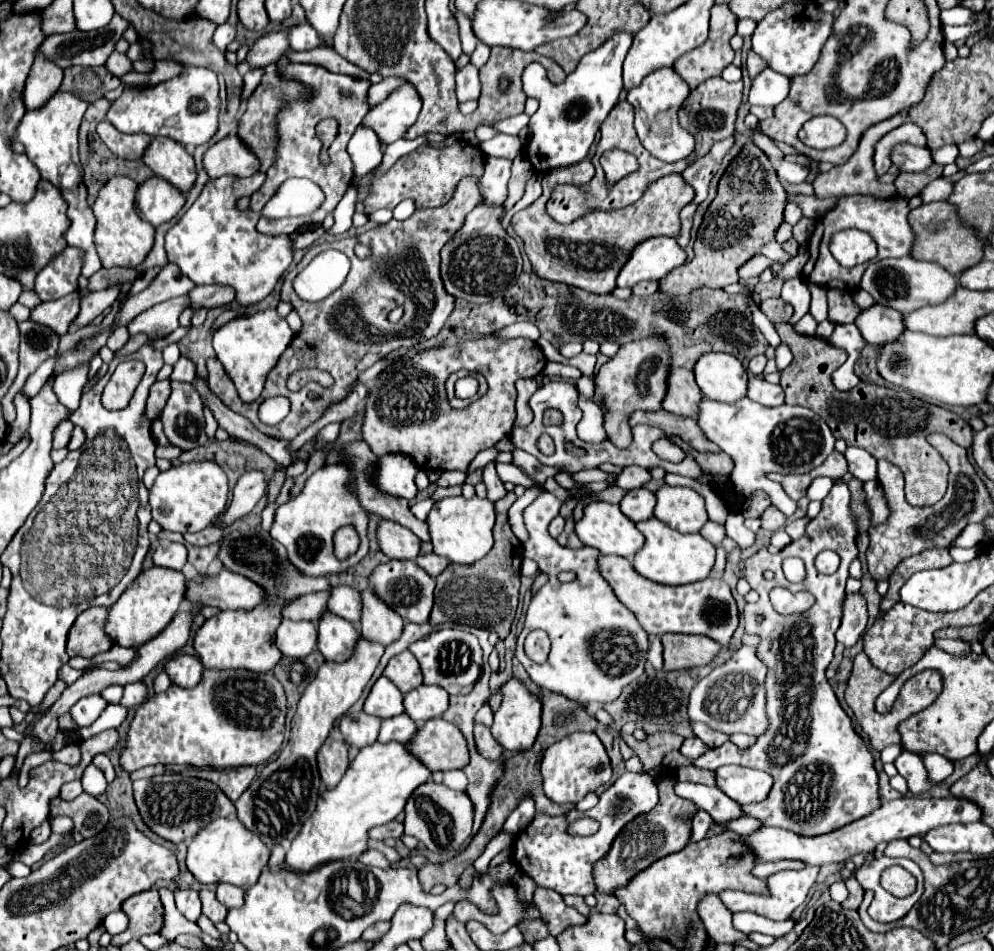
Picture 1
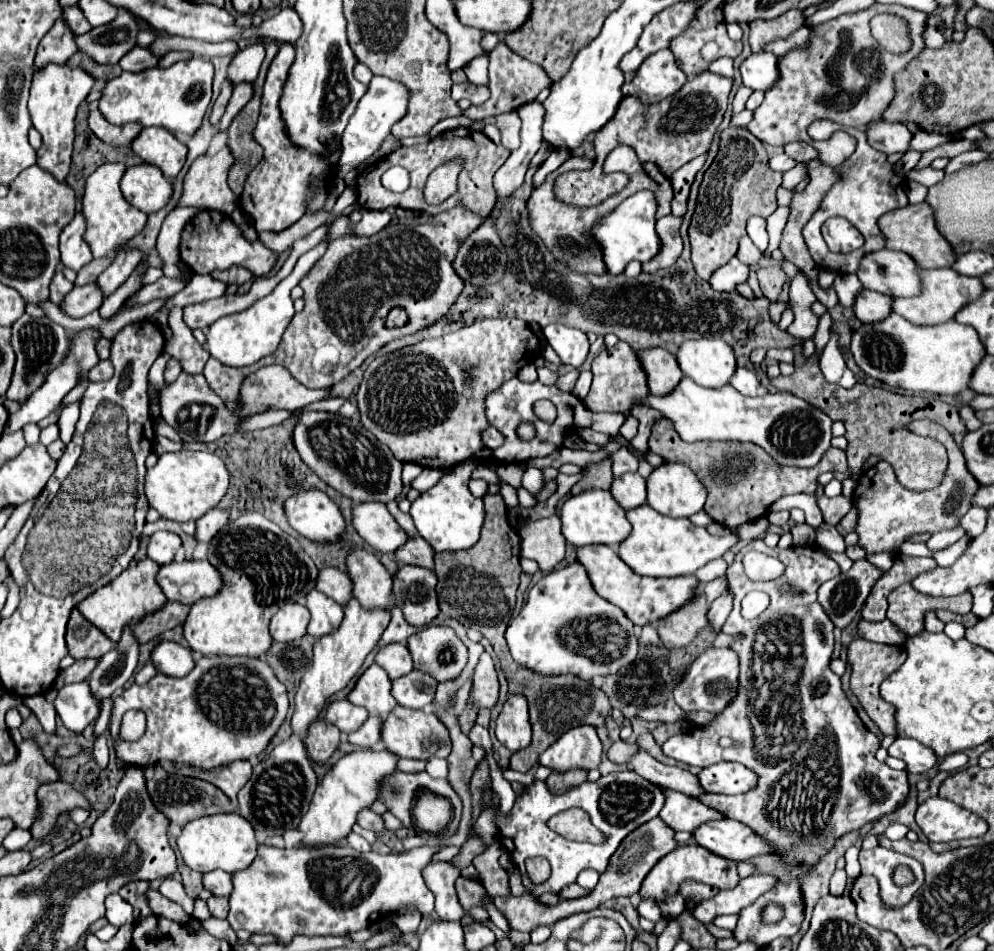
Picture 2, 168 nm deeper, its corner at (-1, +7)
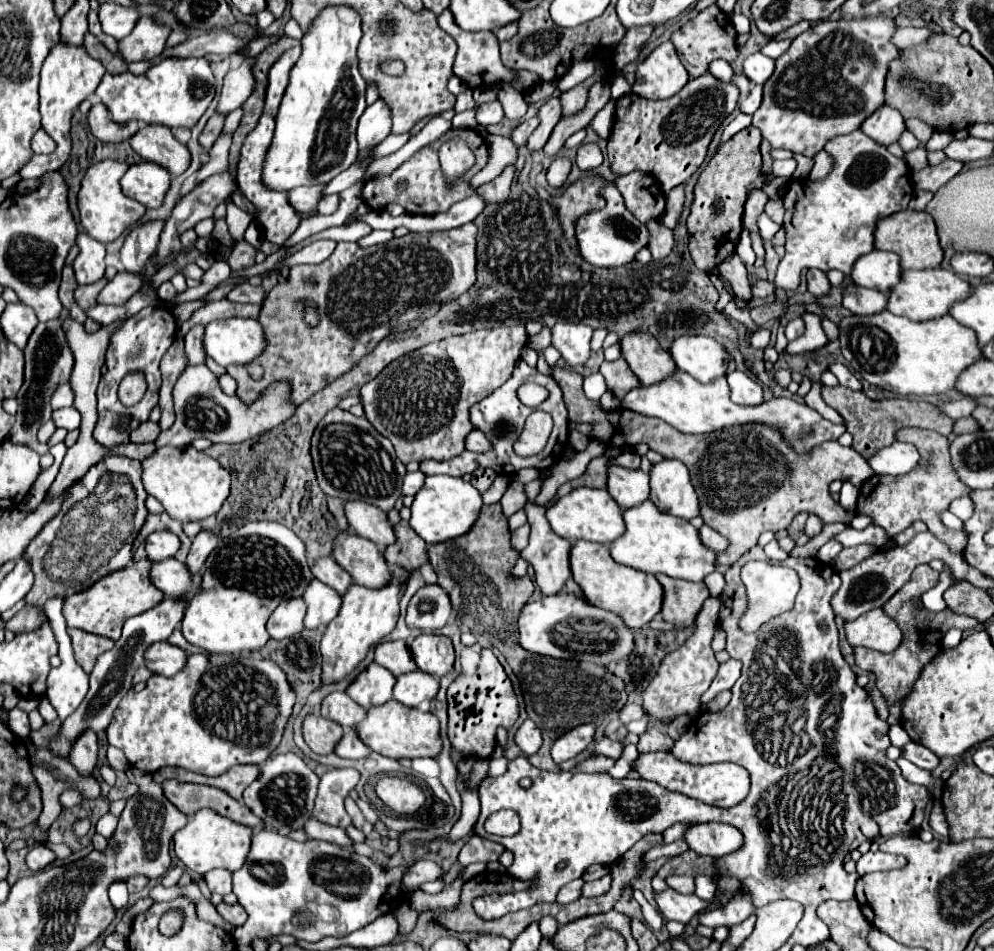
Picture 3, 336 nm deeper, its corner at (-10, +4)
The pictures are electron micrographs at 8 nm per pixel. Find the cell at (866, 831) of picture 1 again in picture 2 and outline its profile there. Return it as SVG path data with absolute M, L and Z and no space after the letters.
M727 818L701 824L701 828L693 830L693 838L699 846L727 860L747 860L775 850L773 844L761 840L749 826Z

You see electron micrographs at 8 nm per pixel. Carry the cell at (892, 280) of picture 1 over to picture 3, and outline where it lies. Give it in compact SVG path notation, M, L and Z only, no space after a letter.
M874 249L872 253L860 257L854 263L850 279L860 287L870 287L888 293L902 279L900 257L896 253Z

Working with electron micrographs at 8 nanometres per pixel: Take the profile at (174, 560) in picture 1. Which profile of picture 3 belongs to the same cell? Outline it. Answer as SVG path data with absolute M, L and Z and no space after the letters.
M156 531L146 541L146 553L150 561L164 561L176 555L180 549L180 539L170 531Z

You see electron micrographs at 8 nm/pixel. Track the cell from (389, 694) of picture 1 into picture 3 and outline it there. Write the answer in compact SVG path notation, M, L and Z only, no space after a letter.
M372 663L346 689L346 695L352 697L364 709L368 709L368 707L382 705L382 703L390 701L394 685L396 685L396 677L382 665Z

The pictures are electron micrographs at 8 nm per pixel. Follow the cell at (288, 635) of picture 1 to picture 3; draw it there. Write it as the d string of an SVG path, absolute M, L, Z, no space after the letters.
M304 599L282 601L268 619L268 633L274 639L290 639L304 629L302 619L306 615Z

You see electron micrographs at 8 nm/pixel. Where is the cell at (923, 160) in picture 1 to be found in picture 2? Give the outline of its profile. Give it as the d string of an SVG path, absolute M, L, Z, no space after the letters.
M879 120L875 124L869 124L865 128L865 134L867 134L867 142L883 154L893 154L893 152L905 154L909 150L911 132L901 122Z

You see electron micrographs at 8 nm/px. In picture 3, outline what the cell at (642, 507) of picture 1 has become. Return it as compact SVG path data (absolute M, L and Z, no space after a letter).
M610 465L608 469L608 493L624 509L636 507L648 499L650 495L648 481L650 479L644 471L622 469L616 465Z

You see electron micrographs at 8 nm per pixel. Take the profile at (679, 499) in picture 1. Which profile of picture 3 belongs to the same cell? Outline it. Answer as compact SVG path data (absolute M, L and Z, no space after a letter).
M664 459L650 469L650 501L664 513L692 519L700 515L700 501L682 461Z

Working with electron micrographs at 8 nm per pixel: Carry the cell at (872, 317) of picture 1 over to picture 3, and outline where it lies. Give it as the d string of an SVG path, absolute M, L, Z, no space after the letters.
M848 285L844 289L844 299L842 305L852 311L854 315L874 315L886 309L888 305L888 295L874 291L874 289L866 289L866 287L858 287L858 285Z

